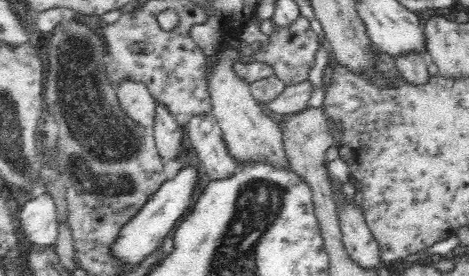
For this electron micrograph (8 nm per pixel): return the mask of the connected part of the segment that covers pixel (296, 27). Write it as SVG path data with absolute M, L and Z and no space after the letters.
M305 18L295 20L291 26L280 28L273 26L273 32L267 34L265 42L253 45L250 60L259 64L266 64L273 69L273 74L277 80L281 80L286 87L295 87L305 83L309 79L309 72L315 66L317 50L319 50L319 31L309 32L309 24Z

